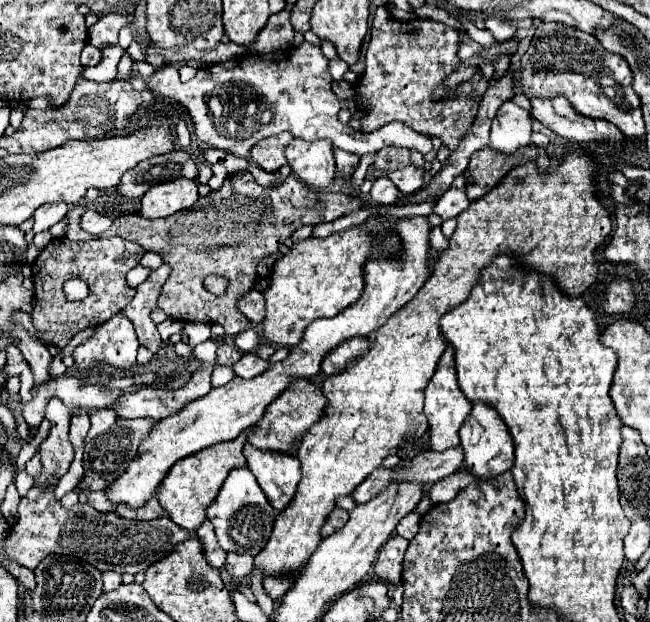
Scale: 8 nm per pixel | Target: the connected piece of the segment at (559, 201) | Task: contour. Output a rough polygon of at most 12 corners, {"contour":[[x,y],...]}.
{"contour":[[597,164],[515,166],[345,372],[255,556],[301,568],[339,496],[421,438],[423,390],[497,254],[575,298],[611,234]]}

